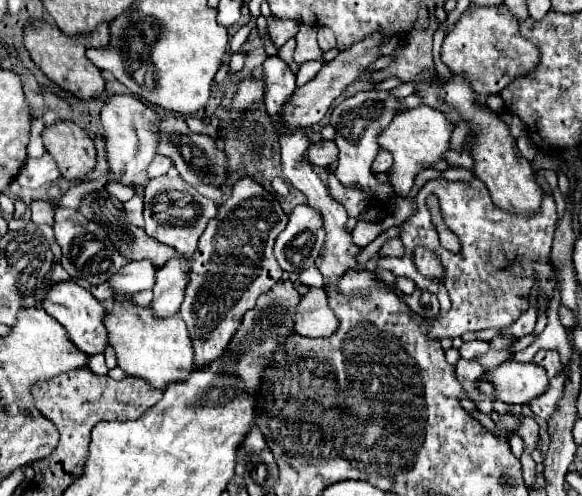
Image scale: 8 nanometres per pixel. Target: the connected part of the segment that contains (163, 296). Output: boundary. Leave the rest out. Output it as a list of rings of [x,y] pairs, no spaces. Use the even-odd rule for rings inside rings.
[[[175,257],[173,261],[167,261],[165,267],[157,271],[157,281],[153,287],[153,303],[151,309],[155,317],[173,317],[179,313],[183,293],[187,287],[187,271],[189,265],[183,257]]]

